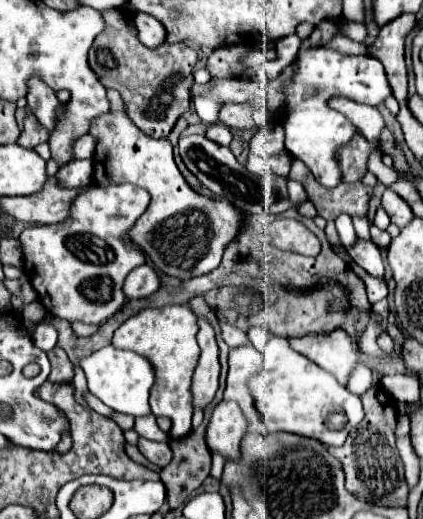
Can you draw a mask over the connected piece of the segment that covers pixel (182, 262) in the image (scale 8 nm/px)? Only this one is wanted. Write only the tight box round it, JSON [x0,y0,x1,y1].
[90,90,246,280]

